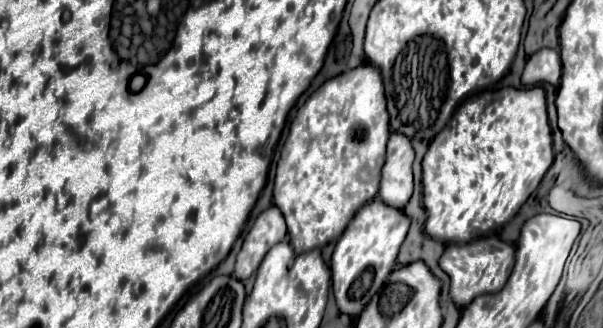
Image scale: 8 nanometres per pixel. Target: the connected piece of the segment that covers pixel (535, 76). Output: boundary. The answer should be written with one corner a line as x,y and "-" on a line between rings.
542,48
532,54
524,66
522,82
528,86
536,86
540,82
548,82
558,86
560,82
560,54
554,48

